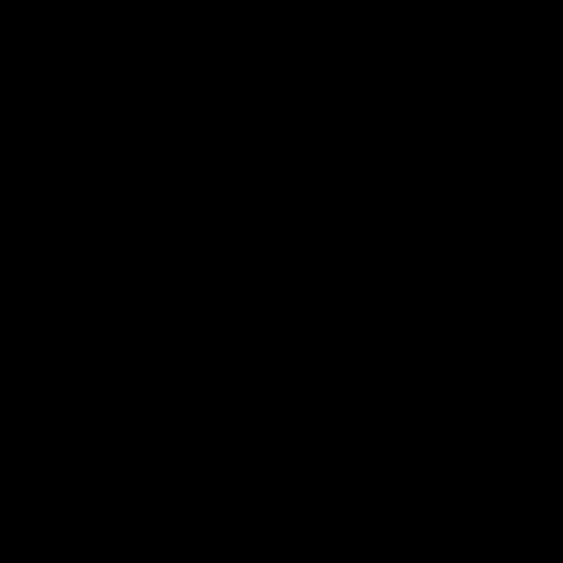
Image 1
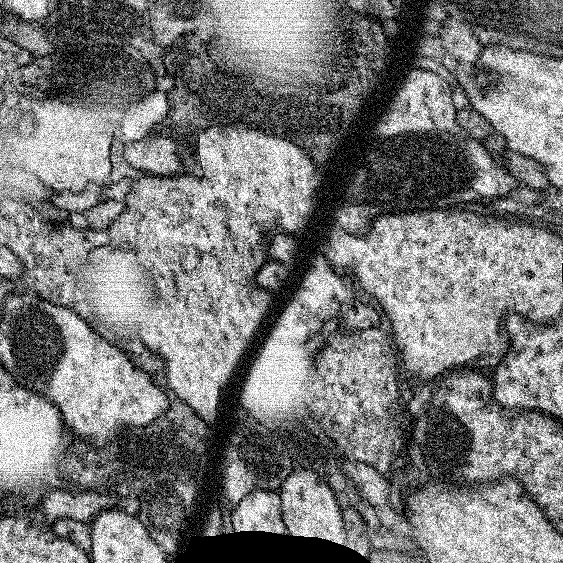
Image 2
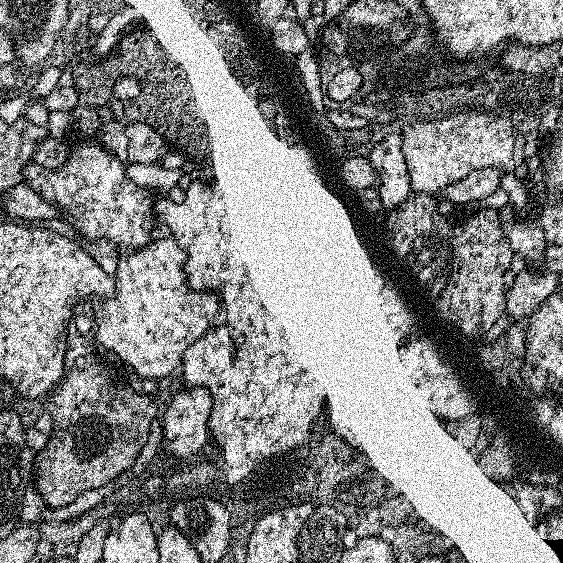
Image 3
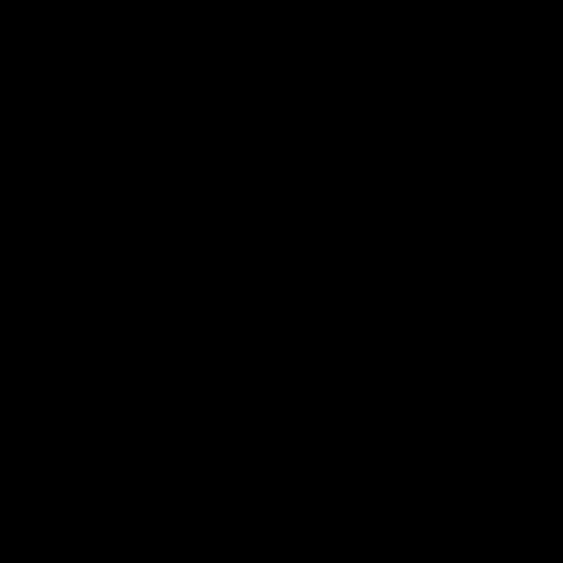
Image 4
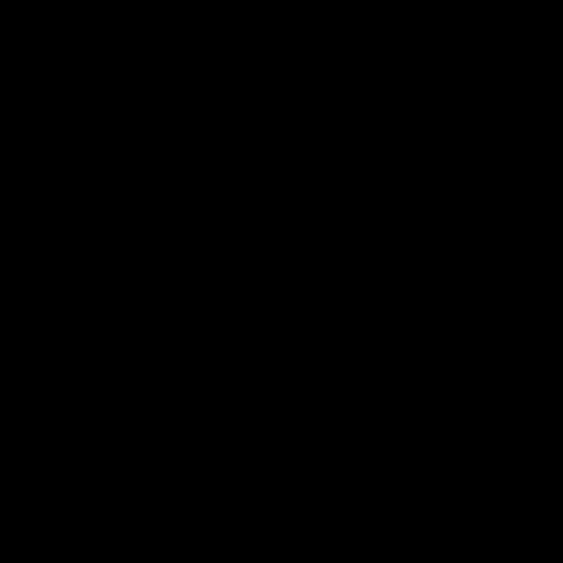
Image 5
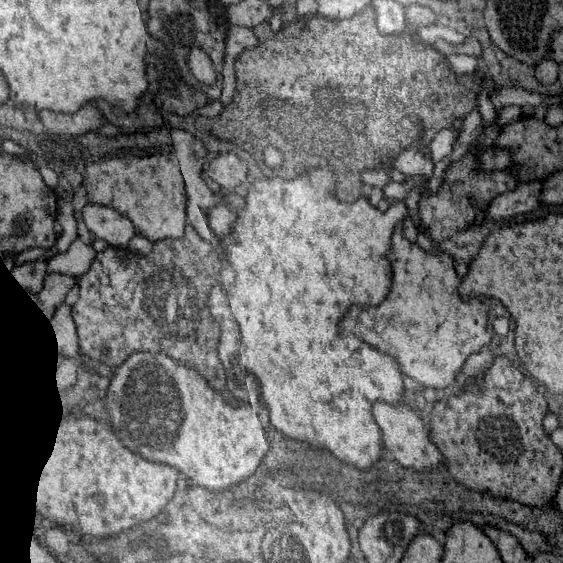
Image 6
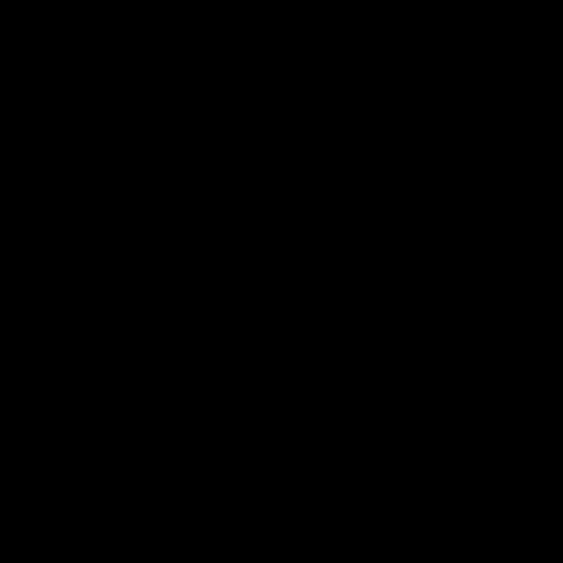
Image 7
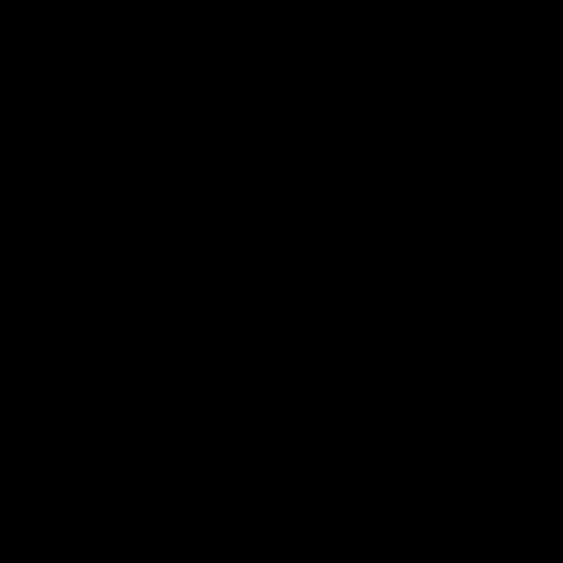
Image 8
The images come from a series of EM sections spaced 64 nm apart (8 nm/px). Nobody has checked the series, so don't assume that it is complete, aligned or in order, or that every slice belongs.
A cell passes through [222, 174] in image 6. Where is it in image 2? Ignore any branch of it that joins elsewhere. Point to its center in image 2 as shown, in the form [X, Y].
[154, 155]

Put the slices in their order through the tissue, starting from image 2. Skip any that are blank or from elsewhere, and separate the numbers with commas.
2, 3, 6

